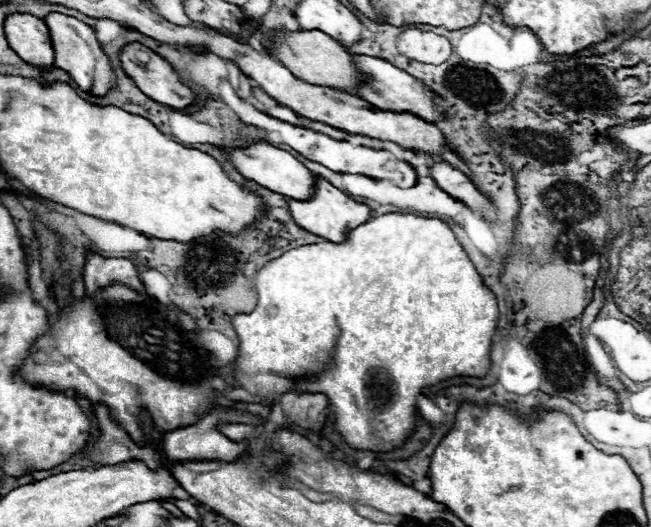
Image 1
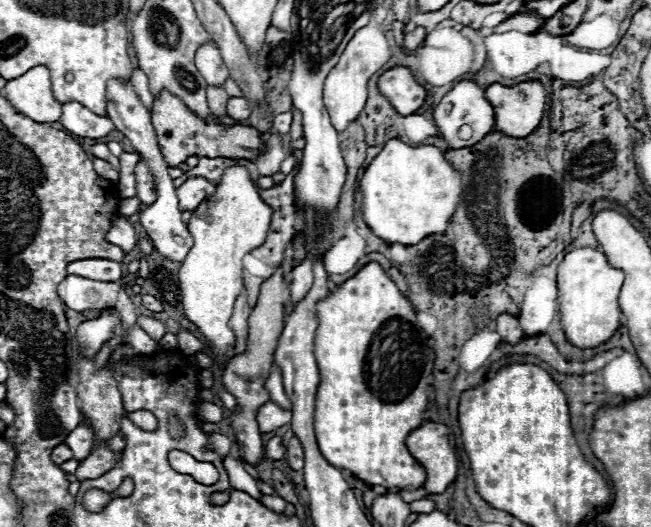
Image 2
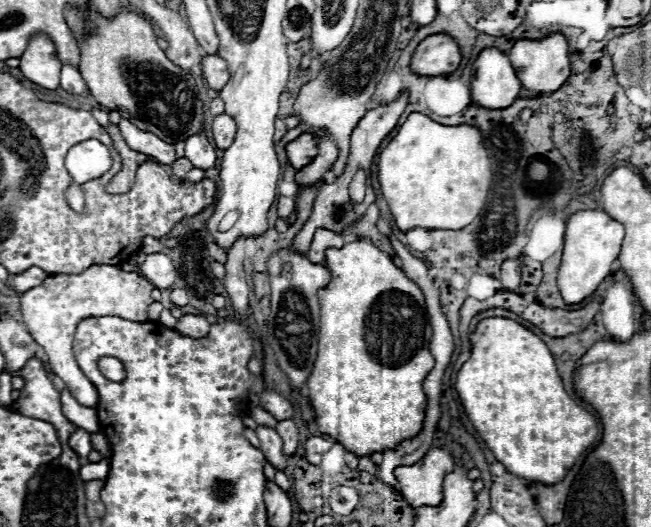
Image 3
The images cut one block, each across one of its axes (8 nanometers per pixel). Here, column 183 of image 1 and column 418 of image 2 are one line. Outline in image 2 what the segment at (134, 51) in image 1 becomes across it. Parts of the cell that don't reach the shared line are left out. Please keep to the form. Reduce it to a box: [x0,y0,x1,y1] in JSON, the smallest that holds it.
[378,66,426,116]

